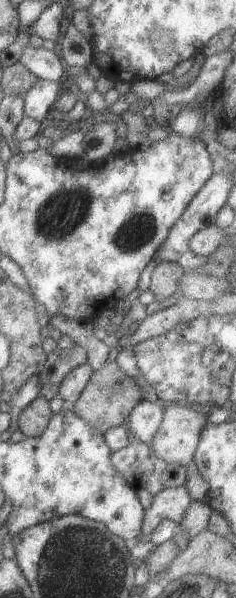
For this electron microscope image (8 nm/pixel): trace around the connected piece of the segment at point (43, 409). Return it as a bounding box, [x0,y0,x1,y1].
[20,396,54,438]

